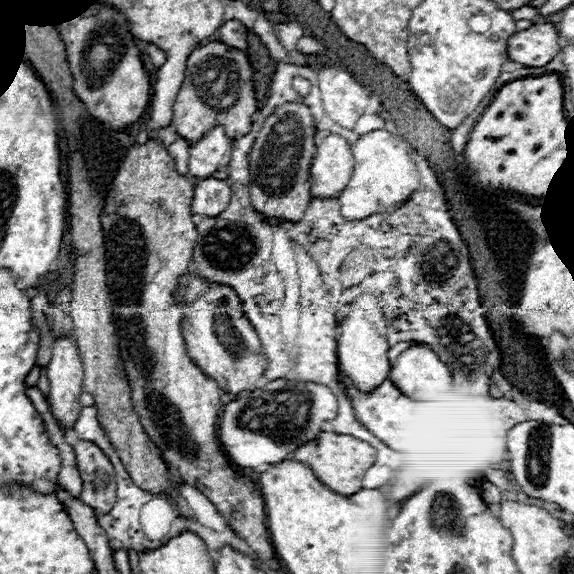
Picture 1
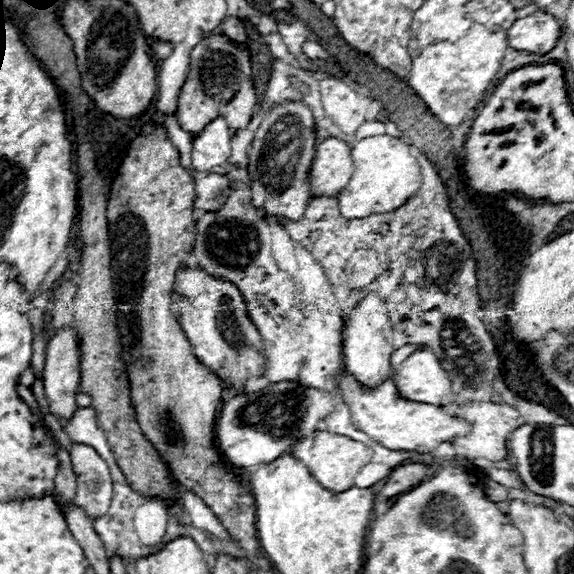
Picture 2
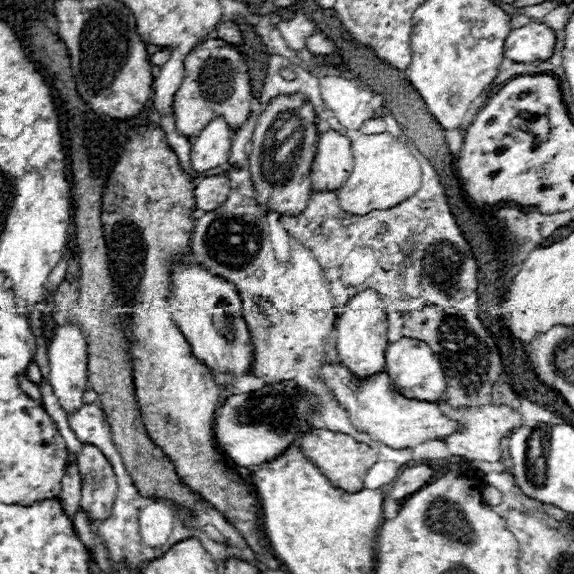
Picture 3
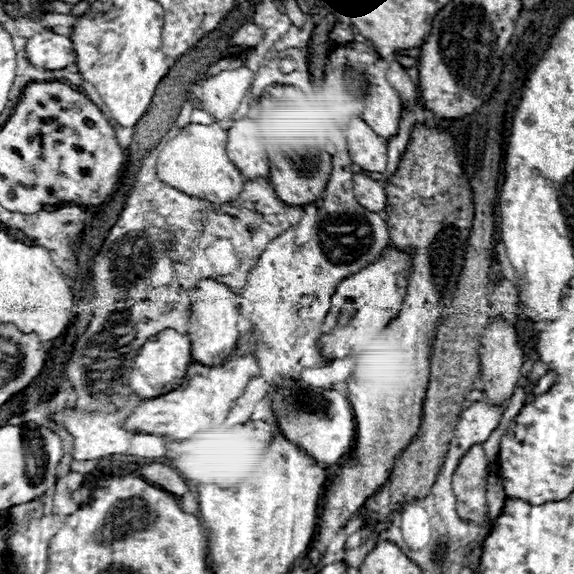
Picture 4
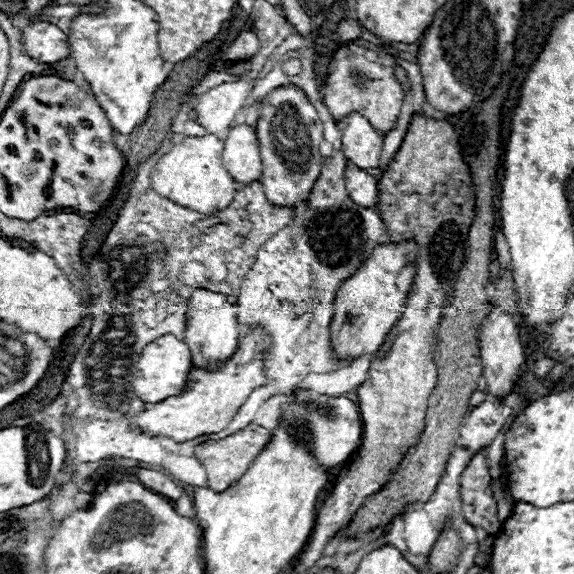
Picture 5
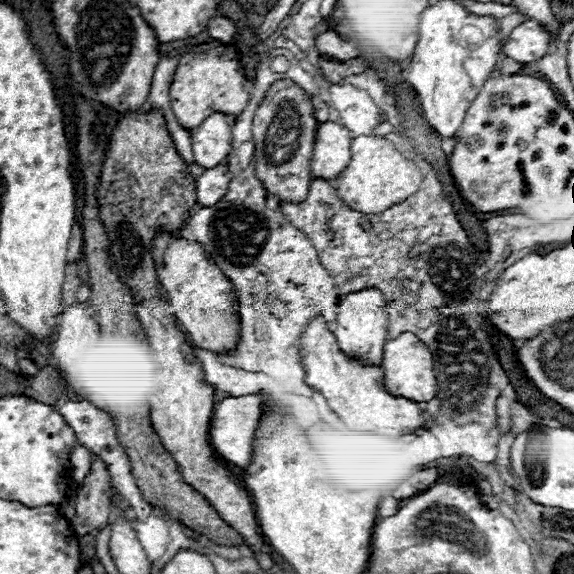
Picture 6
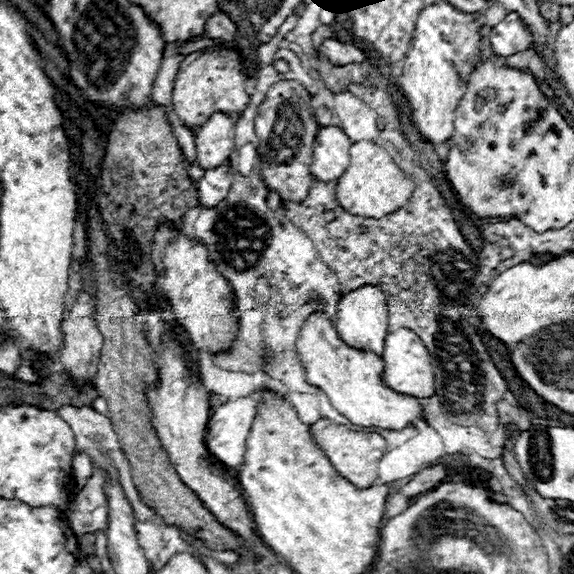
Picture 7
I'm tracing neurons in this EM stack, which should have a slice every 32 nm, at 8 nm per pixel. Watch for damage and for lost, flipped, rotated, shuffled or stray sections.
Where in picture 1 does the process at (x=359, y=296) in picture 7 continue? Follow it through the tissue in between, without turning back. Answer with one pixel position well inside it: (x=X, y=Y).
(x=362, y=350)

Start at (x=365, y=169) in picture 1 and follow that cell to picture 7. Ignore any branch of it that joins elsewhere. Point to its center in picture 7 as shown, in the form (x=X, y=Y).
(x=374, y=185)

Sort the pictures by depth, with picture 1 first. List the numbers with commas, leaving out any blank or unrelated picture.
1, 2, 3, 4, 5, 6, 7

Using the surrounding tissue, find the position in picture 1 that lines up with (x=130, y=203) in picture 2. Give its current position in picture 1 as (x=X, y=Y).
(x=125, y=210)

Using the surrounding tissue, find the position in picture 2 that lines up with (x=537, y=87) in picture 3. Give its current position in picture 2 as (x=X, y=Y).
(x=540, y=76)

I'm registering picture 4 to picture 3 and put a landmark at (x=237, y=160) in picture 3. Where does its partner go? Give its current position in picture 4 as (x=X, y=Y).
(x=343, y=161)

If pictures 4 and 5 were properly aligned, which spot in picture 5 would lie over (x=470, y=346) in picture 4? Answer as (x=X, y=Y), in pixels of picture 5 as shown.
(x=474, y=346)

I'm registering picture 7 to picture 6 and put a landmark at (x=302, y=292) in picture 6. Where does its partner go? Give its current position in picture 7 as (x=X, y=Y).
(x=304, y=293)

